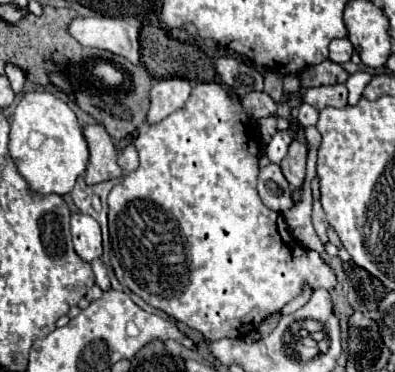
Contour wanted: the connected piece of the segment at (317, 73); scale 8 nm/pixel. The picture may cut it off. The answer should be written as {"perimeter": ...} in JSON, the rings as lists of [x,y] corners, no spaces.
{"perimeter":[[[323,61],[315,67],[309,67],[301,75],[301,85],[303,87],[319,87],[319,85],[335,85],[335,83],[345,83],[347,81],[347,71],[333,63],[333,61]]]}

